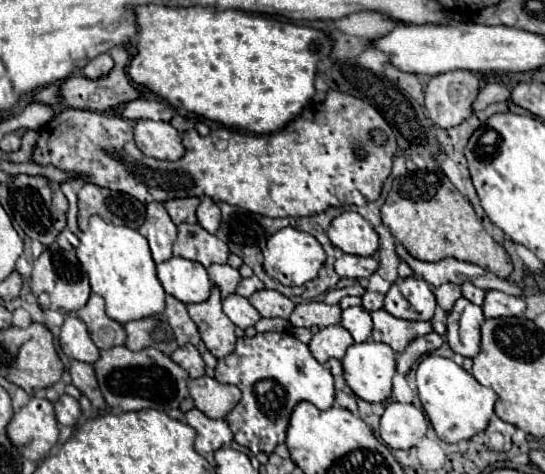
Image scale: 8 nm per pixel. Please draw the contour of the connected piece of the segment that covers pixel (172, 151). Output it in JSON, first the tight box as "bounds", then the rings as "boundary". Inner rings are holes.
{"bounds":[133,119,185,161],"boundary":[[[137,119],[133,127],[137,147],[153,159],[175,161],[185,155],[185,147],[181,143],[179,131],[165,121],[149,121]]]}

